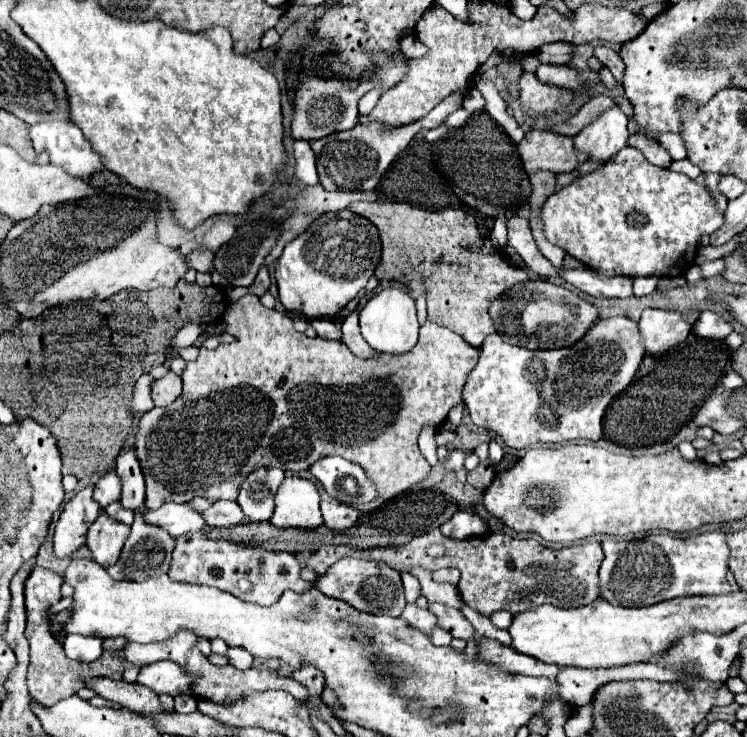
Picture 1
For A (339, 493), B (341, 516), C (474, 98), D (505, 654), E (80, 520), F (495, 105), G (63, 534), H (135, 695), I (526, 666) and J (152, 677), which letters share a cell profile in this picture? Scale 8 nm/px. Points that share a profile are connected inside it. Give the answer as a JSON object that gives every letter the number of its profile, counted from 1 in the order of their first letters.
{"A":1,"B":2,"C":3,"D":4,"E":5,"F":6,"G":5,"H":7,"I":4,"J":8}

